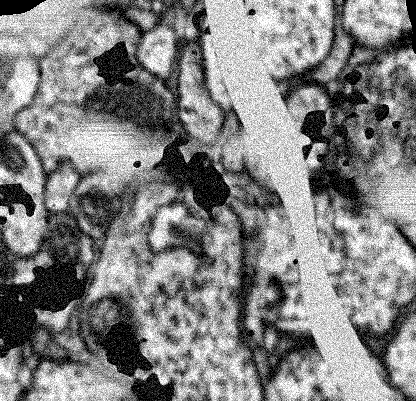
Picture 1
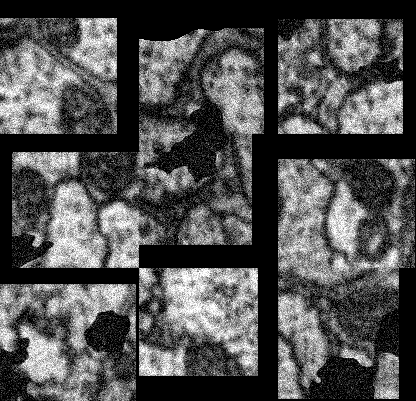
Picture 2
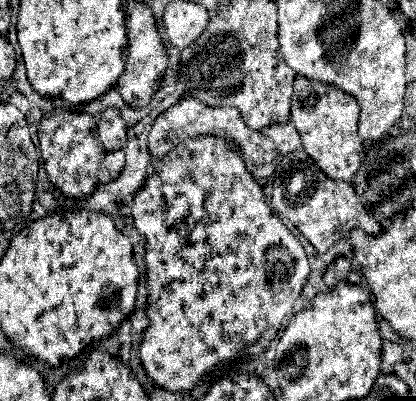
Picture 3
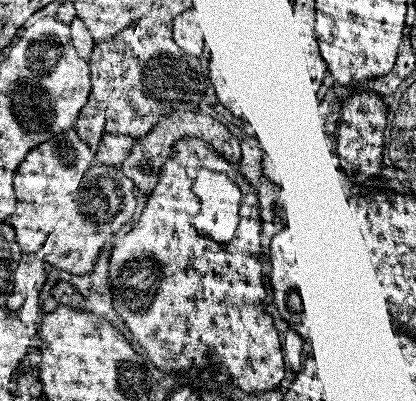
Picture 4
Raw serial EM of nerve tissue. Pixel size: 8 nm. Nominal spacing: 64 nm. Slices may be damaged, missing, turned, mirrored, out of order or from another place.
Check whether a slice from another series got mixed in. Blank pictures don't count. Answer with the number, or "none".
none

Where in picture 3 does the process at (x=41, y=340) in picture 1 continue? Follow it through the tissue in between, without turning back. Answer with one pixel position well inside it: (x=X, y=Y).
(x=336, y=271)

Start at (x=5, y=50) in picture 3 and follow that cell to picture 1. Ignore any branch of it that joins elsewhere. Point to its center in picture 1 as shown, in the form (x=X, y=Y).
(x=384, y=7)

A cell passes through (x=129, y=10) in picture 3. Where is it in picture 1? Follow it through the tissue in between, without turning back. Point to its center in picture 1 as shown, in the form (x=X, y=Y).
(x=197, y=113)

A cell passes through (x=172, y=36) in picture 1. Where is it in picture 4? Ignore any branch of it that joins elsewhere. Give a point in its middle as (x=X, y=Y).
(x=189, y=32)

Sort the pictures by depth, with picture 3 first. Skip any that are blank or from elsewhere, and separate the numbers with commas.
3, 4, 2, 1

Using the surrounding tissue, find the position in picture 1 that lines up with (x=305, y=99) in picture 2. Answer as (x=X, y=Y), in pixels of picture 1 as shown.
(x=360, y=62)

